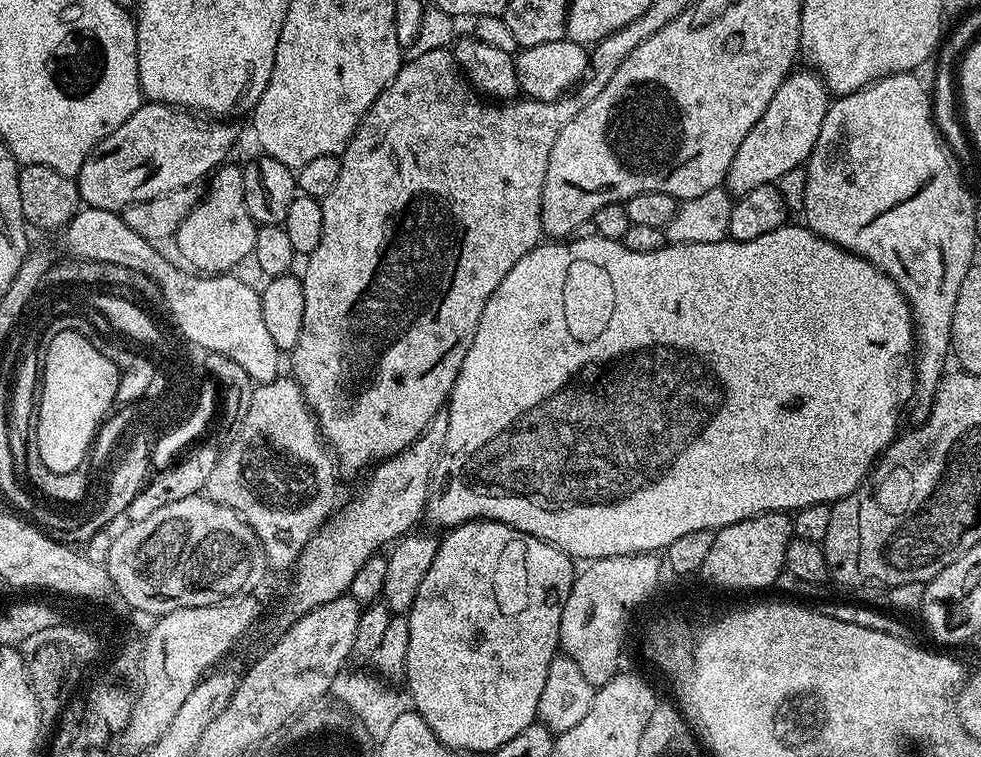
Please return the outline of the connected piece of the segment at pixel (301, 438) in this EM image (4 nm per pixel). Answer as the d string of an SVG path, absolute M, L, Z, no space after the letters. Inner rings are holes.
M277 378L268 383L257 383L251 389L246 400L248 409L244 412L240 433L233 438L228 449L220 452L220 461L210 473L206 489L209 500L233 508L251 526L262 542L269 569L272 570L291 569L312 535L324 526L337 507L336 458L320 435L316 417L304 401L302 390L296 385L295 379L287 379Z

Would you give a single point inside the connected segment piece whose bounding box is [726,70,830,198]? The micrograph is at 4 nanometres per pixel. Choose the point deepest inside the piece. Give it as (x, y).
(782, 139)

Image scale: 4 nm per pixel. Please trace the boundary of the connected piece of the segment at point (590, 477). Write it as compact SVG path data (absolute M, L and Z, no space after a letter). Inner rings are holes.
M789 222L778 230L770 230L770 234L762 234L762 238L753 240L733 240L725 238L716 242L698 242L690 244L665 243L658 250L650 250L650 254L637 254L635 250L626 250L619 240L607 240L595 234L584 236L581 240L569 239L567 242L541 242L534 250L530 250L514 266L510 266L510 274L498 282L498 290L490 294L486 302L486 310L482 310L482 318L478 322L478 334L474 334L474 342L470 350L466 350L466 358L462 358L462 366L458 370L458 378L448 397L446 411L446 446L442 458L438 458L438 466L432 475L432 487L428 494L428 504L424 508L423 519L437 524L440 530L451 530L471 520L500 520L506 526L516 528L520 532L530 534L539 540L545 540L560 548L570 558L580 562L591 562L610 558L611 556L635 556L638 552L649 554L667 550L674 538L682 538L682 534L690 534L690 530L719 530L734 522L742 522L746 518L754 518L767 512L795 513L806 506L827 504L846 498L859 488L860 483L868 477L877 460L892 445L898 435L896 427L900 424L900 371L904 363L909 363L914 352L914 321L912 308L904 297L900 287L887 276L881 268L875 268L869 260L840 248L834 242L824 240L817 232L811 232L803 223Z

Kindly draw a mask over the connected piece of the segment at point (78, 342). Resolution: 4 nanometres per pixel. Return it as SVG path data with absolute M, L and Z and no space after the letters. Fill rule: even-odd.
M77 330L58 334L43 351L34 452L42 458L46 470L54 474L70 474L70 470L85 467L96 434L105 423L107 416L104 415L108 407L116 404L120 371L106 354L102 354L102 350L98 350L96 343L87 340Z

